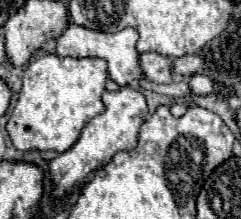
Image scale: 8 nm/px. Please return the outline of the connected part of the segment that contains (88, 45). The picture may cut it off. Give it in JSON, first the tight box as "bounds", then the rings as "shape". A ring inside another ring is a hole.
{"bounds":[56,23,144,87],"shape":[[[70,23],[66,31],[56,39],[56,55],[60,57],[74,57],[74,59],[84,59],[84,57],[100,57],[108,63],[108,75],[112,77],[114,83],[120,87],[138,83],[144,79],[144,71],[140,69],[140,53],[136,51],[138,43],[138,33],[136,29],[128,27],[118,33],[102,33],[102,31],[92,31],[80,25]]]}

